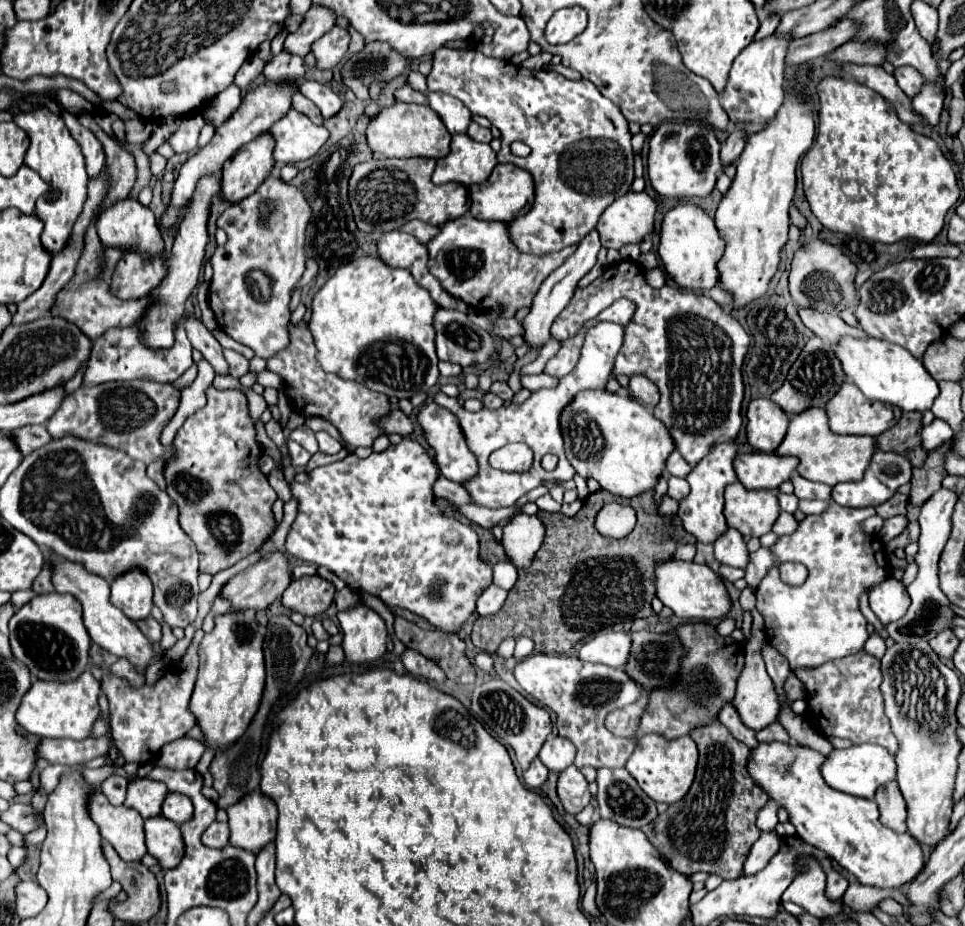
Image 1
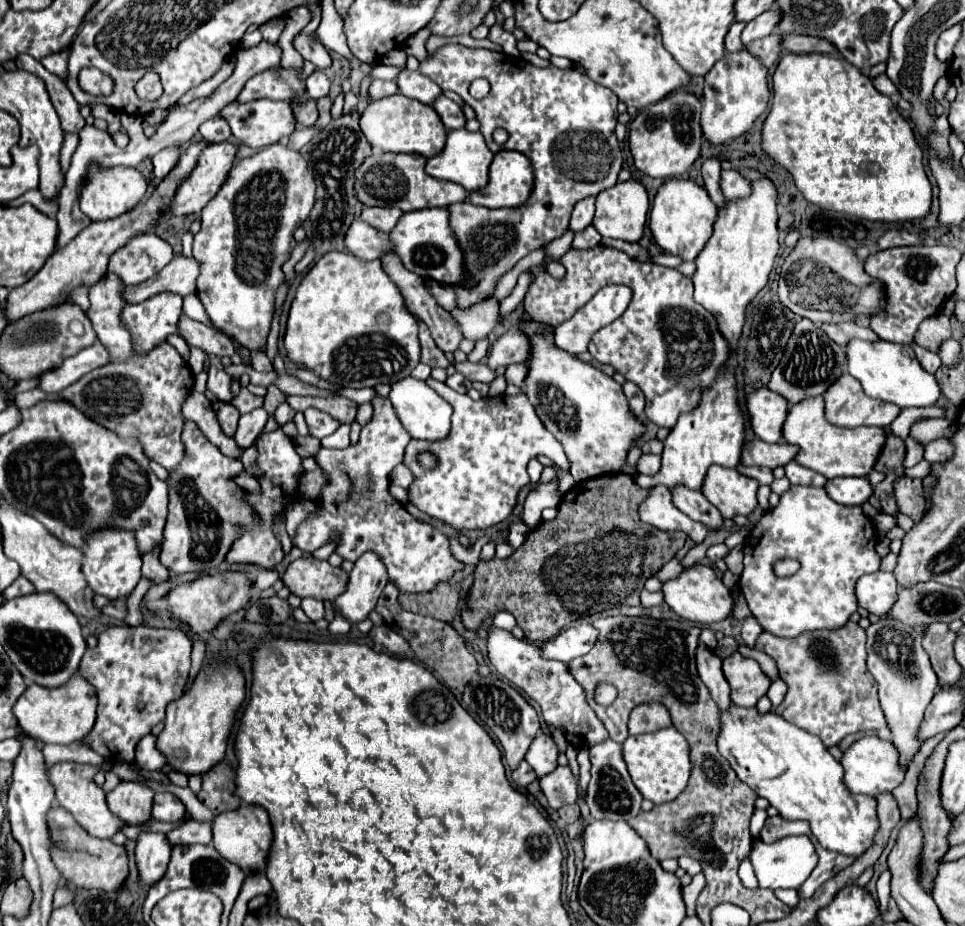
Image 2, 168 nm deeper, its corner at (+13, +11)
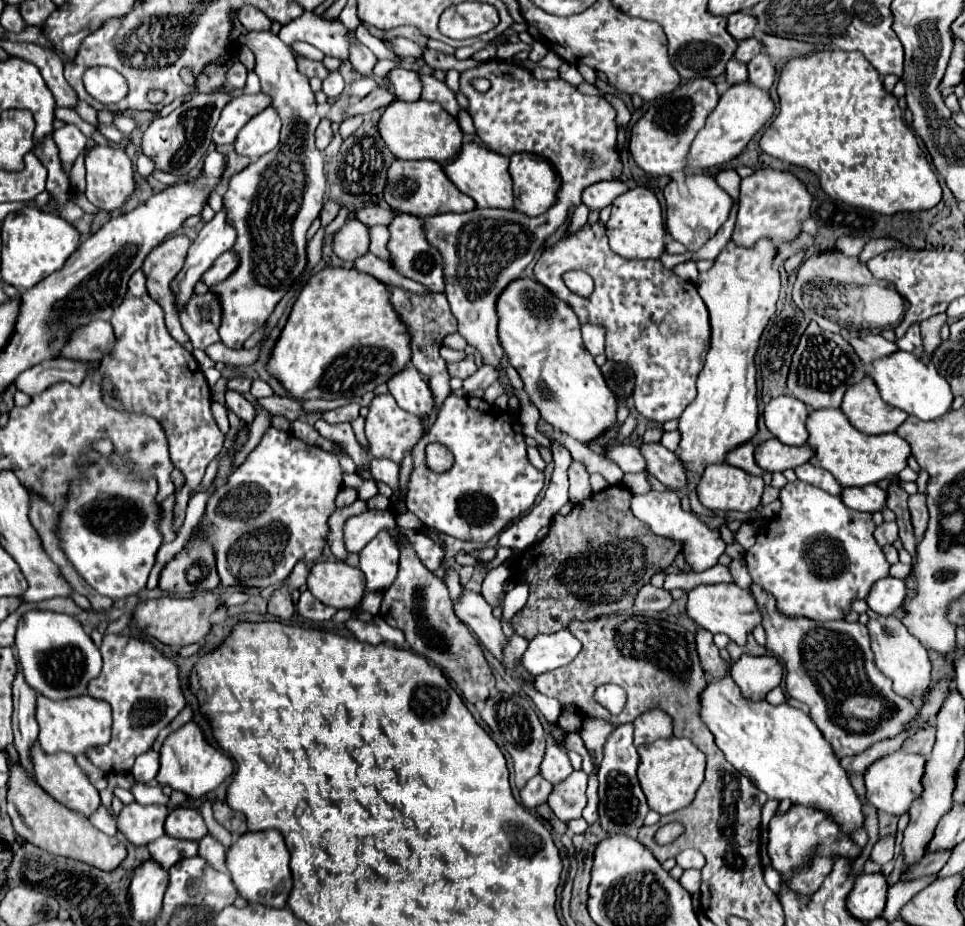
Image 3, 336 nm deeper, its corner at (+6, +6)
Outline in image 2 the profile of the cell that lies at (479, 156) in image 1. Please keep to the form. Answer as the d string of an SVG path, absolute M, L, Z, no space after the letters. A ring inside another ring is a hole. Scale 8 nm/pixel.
M466 128L450 130L444 150L426 162L426 172L434 178L456 182L464 186L468 194L472 194L484 188L484 184L488 184L488 168L492 164L492 158L494 158L494 152L490 152L480 132L468 132Z

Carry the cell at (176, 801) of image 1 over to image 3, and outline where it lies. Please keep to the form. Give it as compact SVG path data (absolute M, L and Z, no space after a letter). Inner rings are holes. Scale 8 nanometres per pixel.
M175 807L167 815L165 833L169 837L175 837L175 839L199 841L207 833L207 827L205 827L199 811L191 809L191 807Z

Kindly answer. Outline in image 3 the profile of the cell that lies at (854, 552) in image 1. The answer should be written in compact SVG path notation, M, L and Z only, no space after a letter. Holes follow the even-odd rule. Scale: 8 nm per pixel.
M803 481L787 483L781 489L781 511L779 515L767 523L767 527L757 535L757 543L745 553L747 571L753 577L753 583L761 585L763 591L771 593L777 599L777 611L785 617L809 617L813 621L837 621L845 619L851 611L851 603L855 599L865 599L871 585L877 579L889 575L889 563L877 545L873 531L875 523L871 513L861 513L845 507L841 497L829 495L821 489L815 489ZM807 553L817 553L817 567L809 563ZM819 561L833 561L829 569L823 569Z

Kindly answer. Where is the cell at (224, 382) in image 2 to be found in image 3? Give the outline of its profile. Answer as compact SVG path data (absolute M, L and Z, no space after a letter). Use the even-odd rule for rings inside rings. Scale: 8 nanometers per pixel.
M227 389L227 393L225 393L225 401L227 401L227 407L229 407L233 413L237 413L243 421L247 421L247 423L253 421L253 417L255 417L255 409L253 409L253 405L251 405L243 395L239 395L237 391Z

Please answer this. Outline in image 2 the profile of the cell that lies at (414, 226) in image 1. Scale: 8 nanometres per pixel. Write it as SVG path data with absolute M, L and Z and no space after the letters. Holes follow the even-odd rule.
M362 208L360 218L364 218L364 222L374 226L376 230L388 234L396 226L400 216L402 216L400 208Z

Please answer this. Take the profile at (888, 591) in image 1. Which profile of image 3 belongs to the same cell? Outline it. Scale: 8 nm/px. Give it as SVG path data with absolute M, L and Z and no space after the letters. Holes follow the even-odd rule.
M885 577L875 581L867 595L867 605L873 609L877 615L893 615L905 599L905 581L895 579L895 577Z

